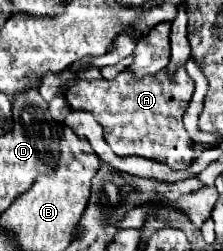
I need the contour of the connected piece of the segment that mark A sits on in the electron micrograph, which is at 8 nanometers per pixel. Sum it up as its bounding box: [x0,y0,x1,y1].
[65,65,199,169]

